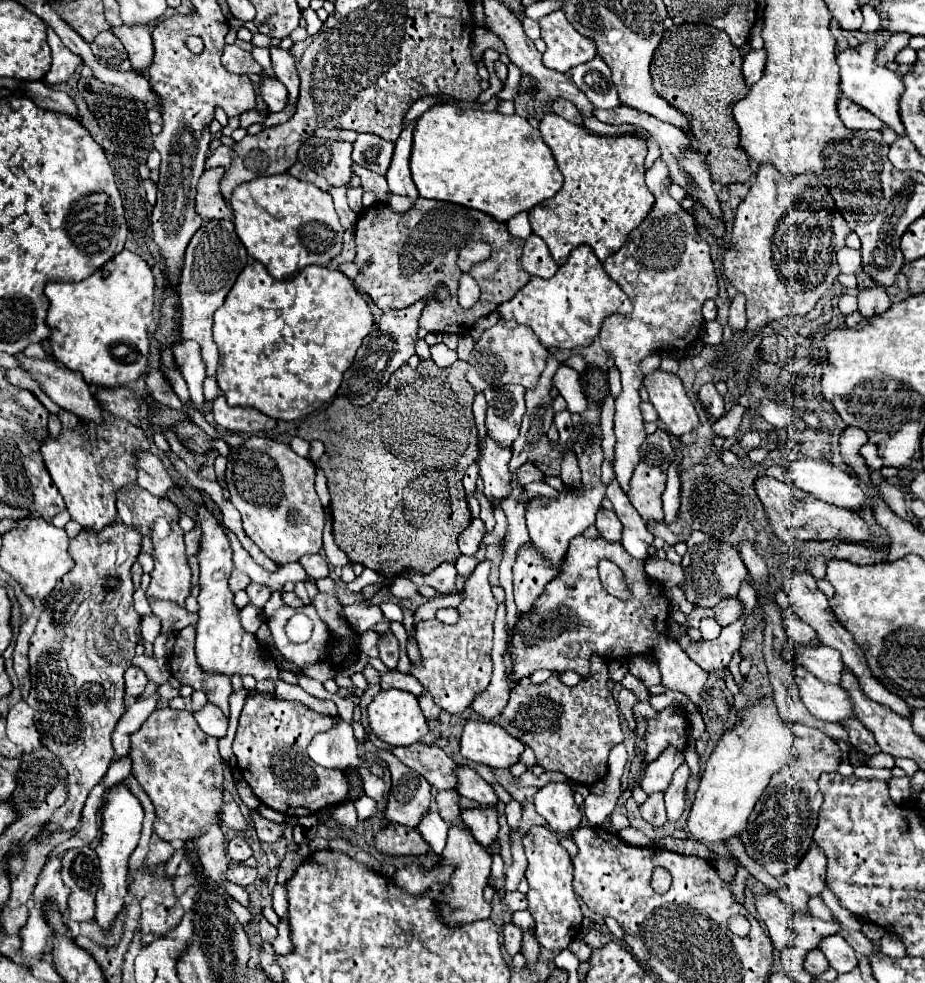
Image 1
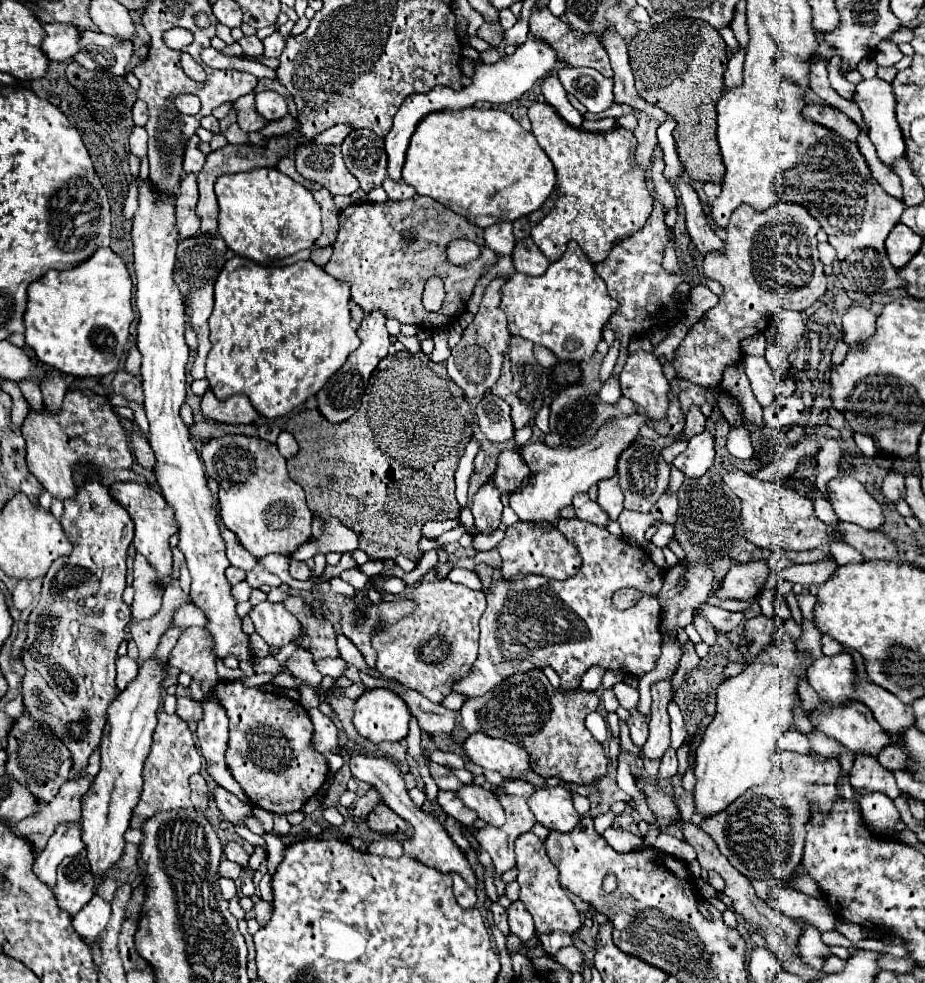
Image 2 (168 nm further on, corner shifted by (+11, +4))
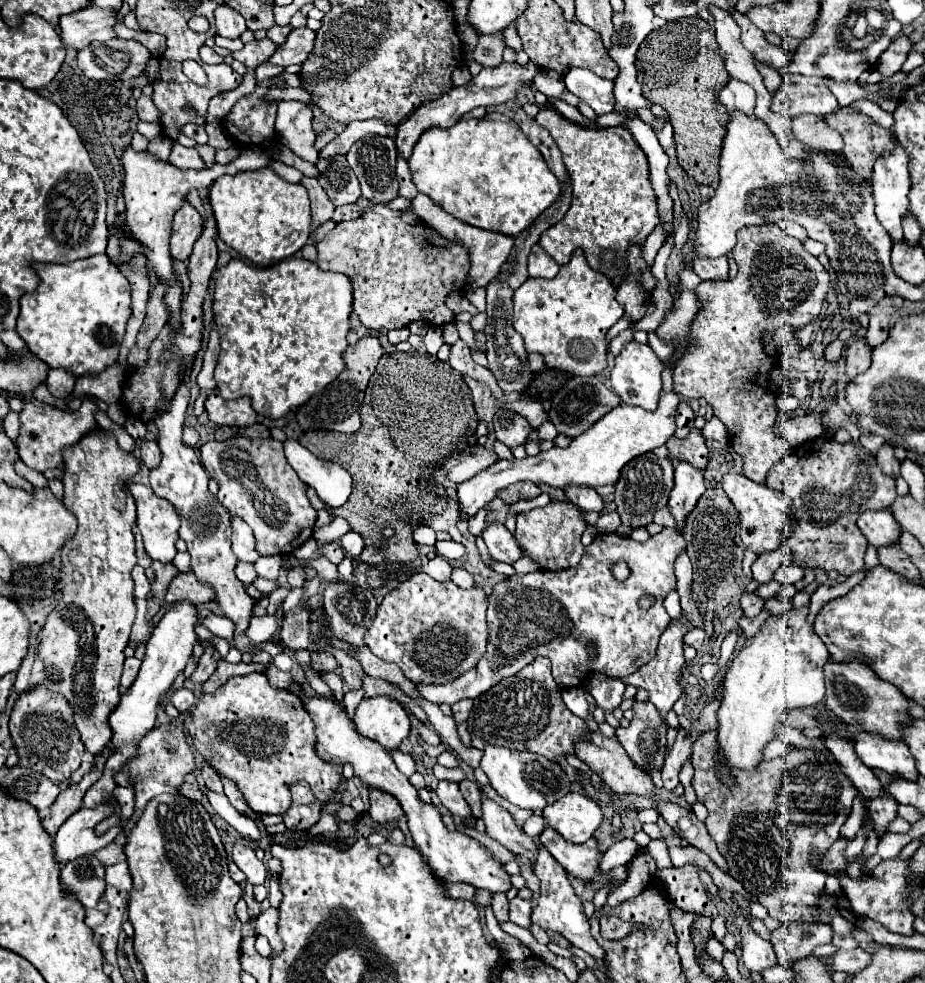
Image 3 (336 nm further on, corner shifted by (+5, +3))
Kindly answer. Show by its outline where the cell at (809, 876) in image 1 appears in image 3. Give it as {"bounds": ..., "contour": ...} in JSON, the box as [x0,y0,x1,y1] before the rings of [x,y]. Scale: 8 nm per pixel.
{"bounds":[770,923,832,967],"contour":[[[794,923],[790,927],[778,927],[770,939],[782,967],[792,967],[800,959],[808,957],[816,945],[830,941],[832,927],[824,923]]]}

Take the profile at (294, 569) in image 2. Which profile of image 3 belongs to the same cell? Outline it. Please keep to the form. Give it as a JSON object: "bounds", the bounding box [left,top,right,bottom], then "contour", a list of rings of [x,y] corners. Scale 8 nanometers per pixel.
{"bounds":[288,565,304,587],"contour":[[[296,565],[288,571],[288,583],[290,587],[302,587],[304,585],[304,567],[302,565]]]}

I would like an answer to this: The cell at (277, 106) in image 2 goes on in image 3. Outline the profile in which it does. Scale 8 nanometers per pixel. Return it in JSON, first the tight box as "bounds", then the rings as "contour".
{"bounds":[276,101,318,163],"contour":[[[280,101],[276,115],[276,135],[278,139],[300,159],[316,163],[318,151],[314,147],[314,129],[312,129],[312,103],[298,101]]]}

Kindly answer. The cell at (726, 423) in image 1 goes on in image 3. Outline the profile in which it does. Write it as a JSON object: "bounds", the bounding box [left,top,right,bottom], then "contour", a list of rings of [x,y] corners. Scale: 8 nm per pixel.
{"bounds":[668,463,704,531],"contour":[[[680,463],[676,465],[676,485],[670,493],[670,501],[668,501],[668,509],[672,513],[672,517],[676,519],[676,529],[682,531],[686,517],[692,513],[692,509],[696,507],[698,499],[704,493],[704,471],[694,471],[694,467],[690,467],[690,463]]]}

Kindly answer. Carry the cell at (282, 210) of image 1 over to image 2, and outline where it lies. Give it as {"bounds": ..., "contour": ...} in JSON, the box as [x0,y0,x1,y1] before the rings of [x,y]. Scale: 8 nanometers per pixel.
{"bounds":[214,168,322,264],"contour":[[[256,168],[242,174],[220,176],[214,190],[220,206],[218,234],[230,250],[258,264],[312,248],[322,236],[320,204],[308,188],[282,174],[278,168]]]}

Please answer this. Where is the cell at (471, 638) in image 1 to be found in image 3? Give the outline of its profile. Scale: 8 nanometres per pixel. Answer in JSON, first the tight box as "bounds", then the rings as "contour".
{"bounds":[364,573,488,685],"contour":[[[418,573],[382,599],[364,641],[376,657],[396,663],[412,683],[444,685],[476,667],[484,655],[486,607],[488,597],[482,587],[460,589],[452,581],[440,583]]]}

